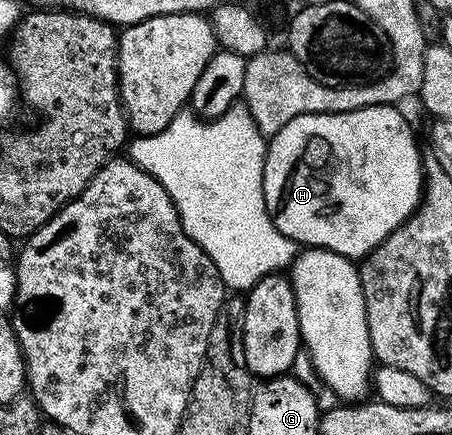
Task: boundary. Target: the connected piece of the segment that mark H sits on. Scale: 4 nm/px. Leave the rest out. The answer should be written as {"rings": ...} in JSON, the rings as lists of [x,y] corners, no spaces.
{"rings":[[[398,105],[366,106],[353,112],[341,112],[340,114],[302,114],[285,128],[281,128],[276,134],[270,135],[267,143],[267,155],[265,156],[265,168],[263,169],[263,191],[265,192],[265,204],[271,213],[273,224],[286,238],[291,238],[303,248],[318,248],[327,251],[328,254],[339,254],[345,260],[362,260],[375,250],[392,232],[411,217],[418,208],[423,197],[425,185],[425,162],[419,159],[419,146],[415,143],[415,134],[407,123],[405,115],[399,111]]]}

